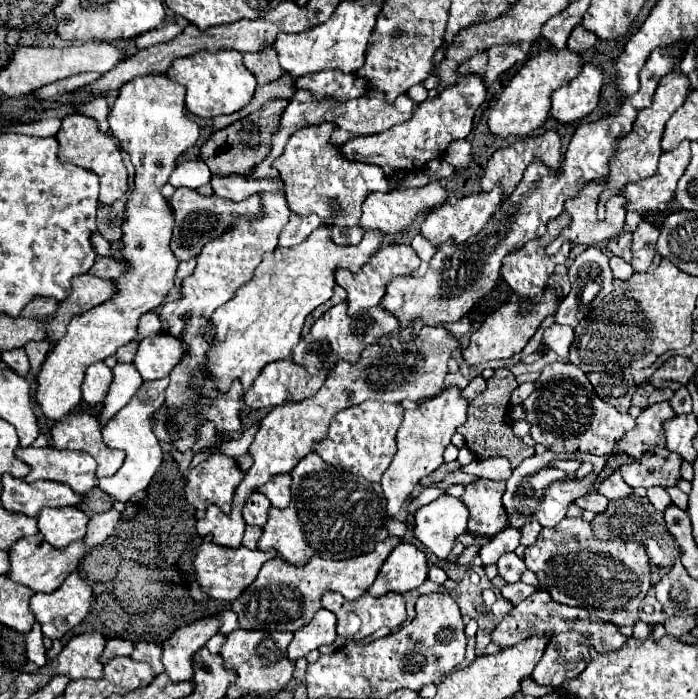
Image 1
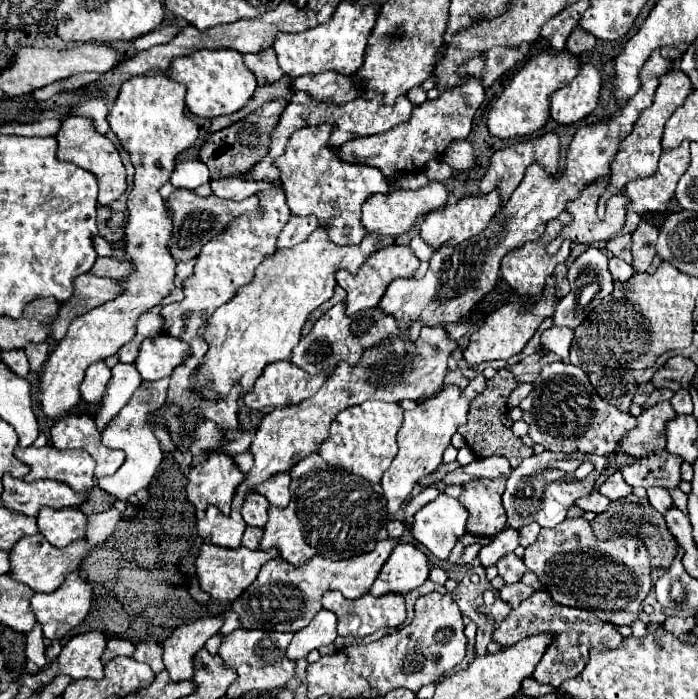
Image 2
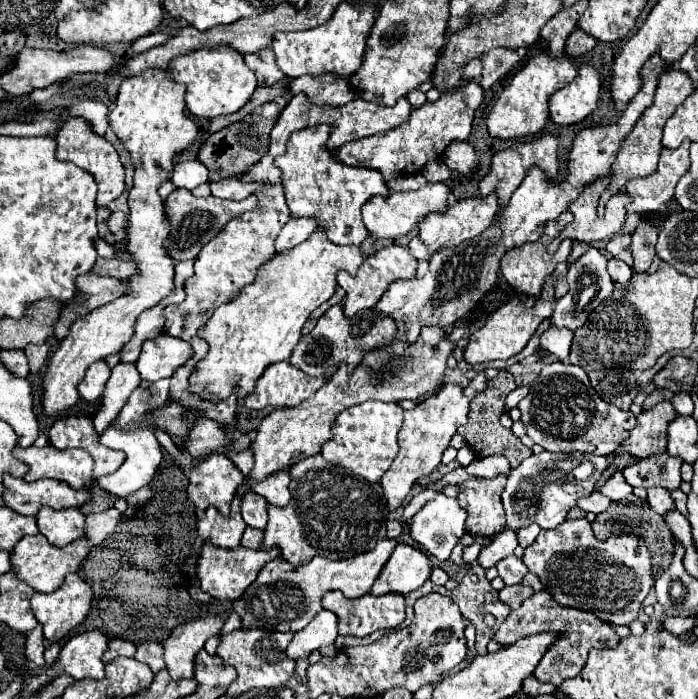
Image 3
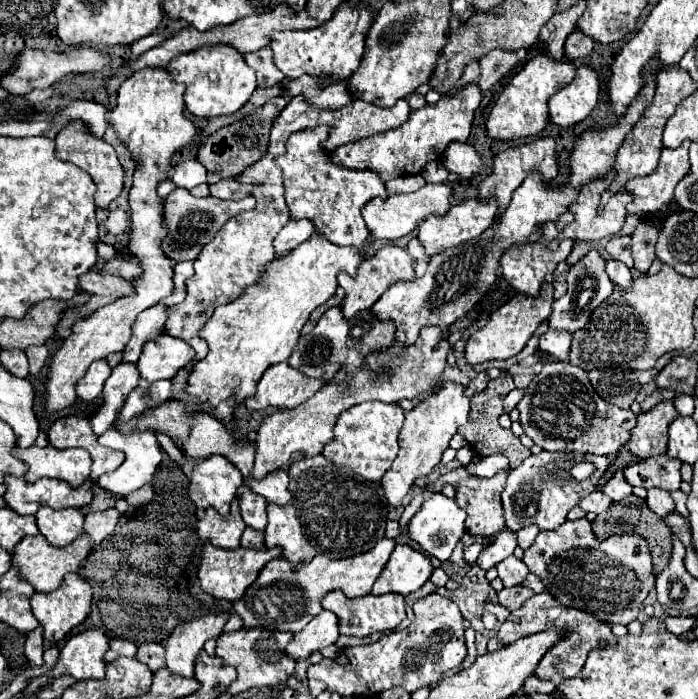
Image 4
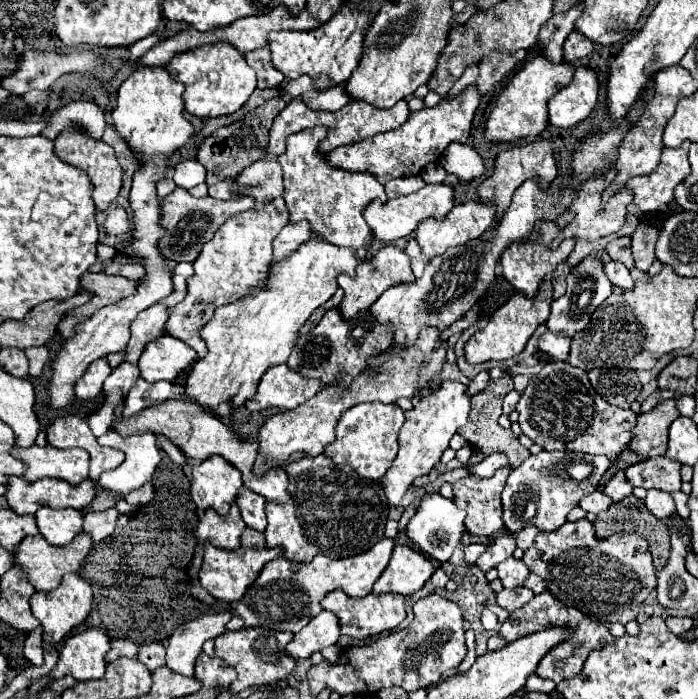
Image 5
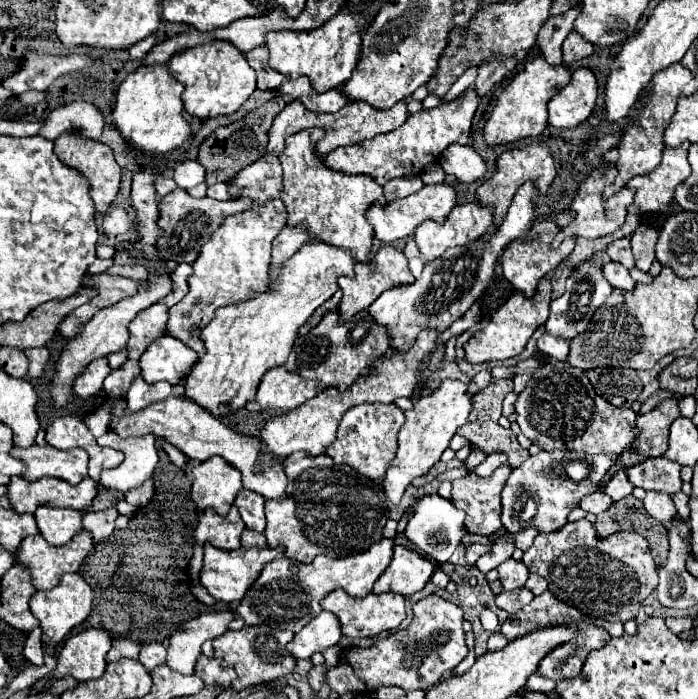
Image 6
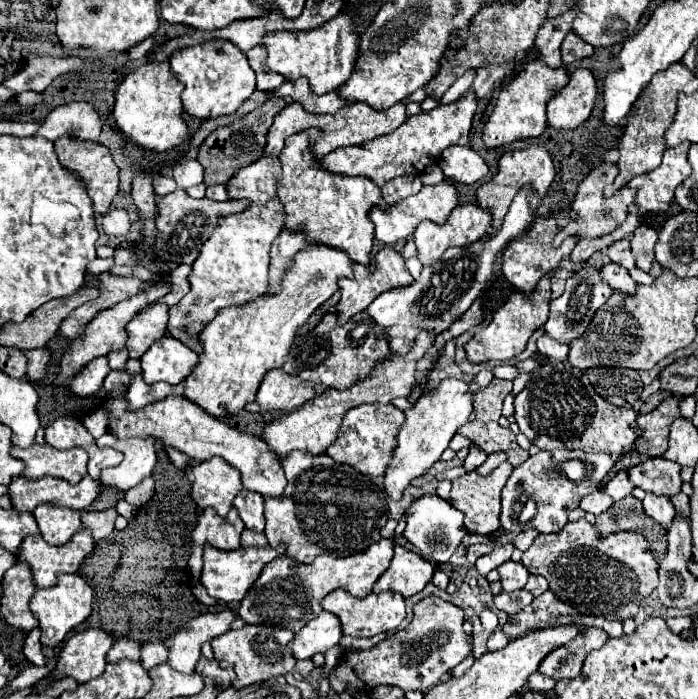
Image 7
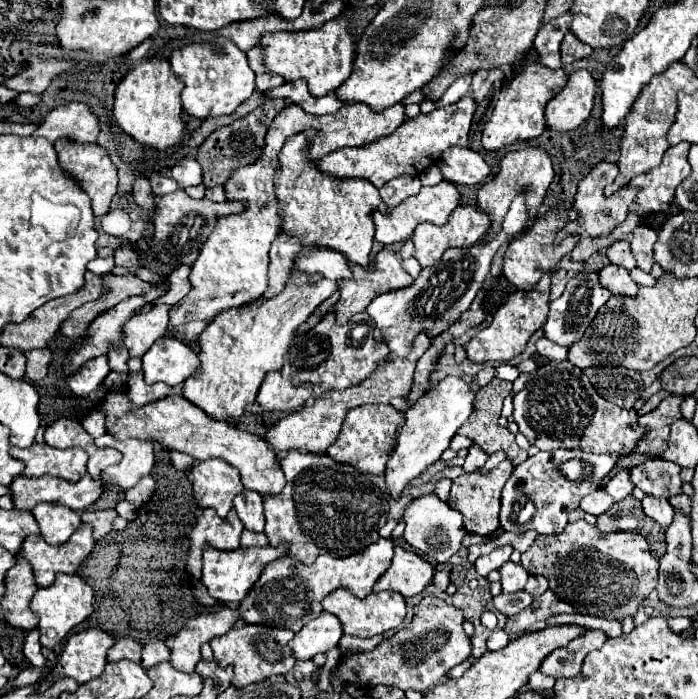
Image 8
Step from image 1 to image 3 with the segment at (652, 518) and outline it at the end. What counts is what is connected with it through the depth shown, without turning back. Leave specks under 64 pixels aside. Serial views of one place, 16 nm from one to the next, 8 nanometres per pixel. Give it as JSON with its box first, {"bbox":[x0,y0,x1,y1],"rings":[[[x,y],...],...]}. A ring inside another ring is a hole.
{"bbox":[592,502,674,580],"rings":[[[612,502],[610,508],[602,514],[598,514],[592,522],[592,530],[594,534],[600,538],[600,540],[606,540],[610,538],[612,534],[620,536],[620,534],[632,534],[632,536],[638,536],[646,542],[648,550],[650,550],[650,556],[652,556],[652,578],[656,580],[666,568],[668,564],[672,562],[672,556],[674,556],[674,542],[672,542],[672,532],[668,530],[664,518],[660,514],[656,514],[656,510],[648,508],[646,502],[640,502],[640,504],[632,504],[632,502]]]}

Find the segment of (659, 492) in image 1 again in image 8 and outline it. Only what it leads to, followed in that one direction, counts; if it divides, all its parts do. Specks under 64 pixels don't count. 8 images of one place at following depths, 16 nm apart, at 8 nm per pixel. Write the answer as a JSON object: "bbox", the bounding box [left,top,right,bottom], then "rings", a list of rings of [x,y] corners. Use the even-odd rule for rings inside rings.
{"bbox":[642,496,674,528],"rings":[[[646,496],[642,500],[642,508],[644,514],[650,516],[652,520],[656,520],[662,528],[668,528],[668,524],[672,524],[672,516],[674,516],[674,506],[670,504],[670,500],[658,498],[658,496]]]}

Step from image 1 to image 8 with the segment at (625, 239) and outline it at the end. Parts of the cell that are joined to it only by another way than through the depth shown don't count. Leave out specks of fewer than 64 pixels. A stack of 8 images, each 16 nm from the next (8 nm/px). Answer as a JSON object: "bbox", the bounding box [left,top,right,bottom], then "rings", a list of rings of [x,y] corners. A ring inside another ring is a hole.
{"bbox":[608,240,636,270],"rings":[[[618,240],[614,242],[610,248],[608,248],[608,258],[612,264],[618,264],[618,266],[624,266],[626,270],[632,270],[636,266],[636,260],[630,252],[630,242],[628,240]]]}

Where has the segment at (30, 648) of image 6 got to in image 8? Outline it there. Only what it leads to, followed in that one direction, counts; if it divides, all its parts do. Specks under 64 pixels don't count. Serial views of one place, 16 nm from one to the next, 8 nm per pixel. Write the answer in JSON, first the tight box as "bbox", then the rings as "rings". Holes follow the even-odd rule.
{"bbox":[24,628,46,666],"rings":[[[38,628],[30,630],[30,634],[26,636],[24,656],[26,656],[34,666],[44,666],[44,664],[46,664],[46,660],[44,660],[44,656],[42,656],[42,646],[40,646],[40,632],[38,632]]]}

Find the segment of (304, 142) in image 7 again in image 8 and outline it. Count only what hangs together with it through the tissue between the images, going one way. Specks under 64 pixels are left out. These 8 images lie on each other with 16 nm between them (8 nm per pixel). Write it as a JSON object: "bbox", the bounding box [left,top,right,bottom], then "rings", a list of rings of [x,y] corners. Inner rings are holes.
{"bbox":[276,132,386,264],"rings":[[[302,132],[290,136],[278,154],[280,174],[276,178],[276,196],[280,202],[280,214],[284,216],[282,230],[302,236],[304,246],[326,246],[344,252],[350,264],[368,264],[368,254],[374,242],[374,224],[370,220],[372,210],[386,210],[380,190],[368,180],[340,180],[340,176],[328,176],[320,172],[318,164],[308,156],[308,140],[316,132]]]}

